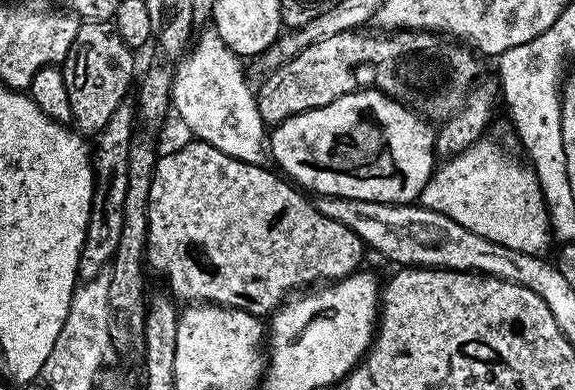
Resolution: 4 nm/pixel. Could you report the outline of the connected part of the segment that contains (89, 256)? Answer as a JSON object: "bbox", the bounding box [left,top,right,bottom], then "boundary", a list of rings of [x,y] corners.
{"bbox":[76,105,137,279],"boundary":[[[131,105],[119,106],[114,112],[114,116],[110,116],[106,128],[102,128],[99,134],[95,135],[92,207],[76,269],[76,273],[81,279],[97,278],[99,274],[107,271],[114,252],[118,248],[118,240],[122,237],[122,212],[126,204],[128,153],[134,137],[132,121],[135,123],[137,118],[137,111]]]}

